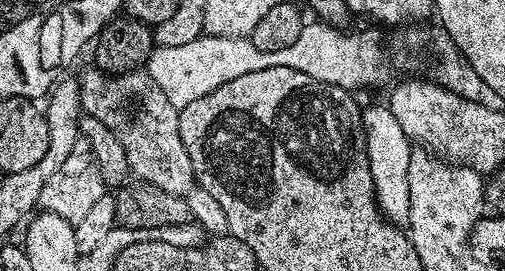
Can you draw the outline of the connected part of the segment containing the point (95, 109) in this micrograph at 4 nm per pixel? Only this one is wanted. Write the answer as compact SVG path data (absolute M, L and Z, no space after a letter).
M95 67L89 69L78 81L83 114L100 119L100 123L104 123L107 131L124 147L131 174L141 174L138 172L142 169L142 160L154 161L153 176L161 183L169 183L180 172L176 163L190 161L184 139L180 139L179 109L168 103L168 95L160 91L156 79L141 68L116 75L107 75Z

